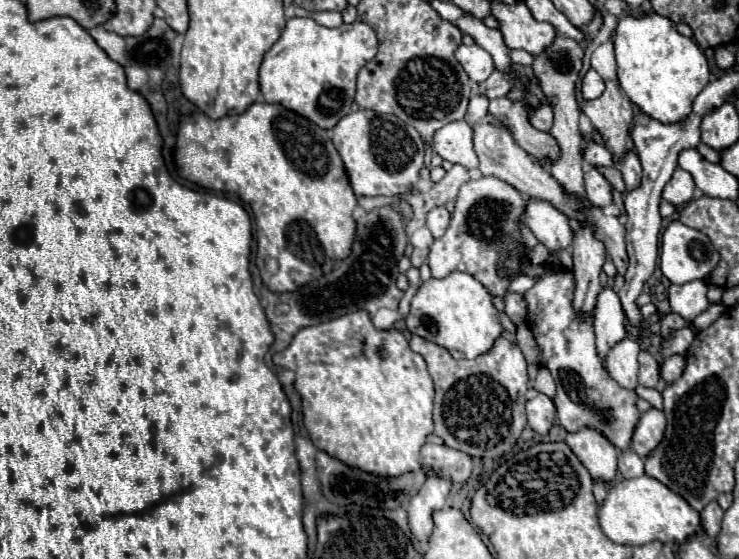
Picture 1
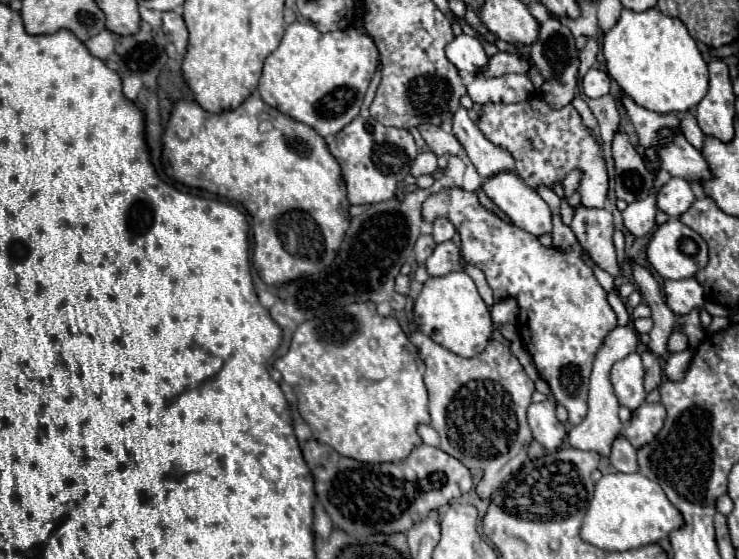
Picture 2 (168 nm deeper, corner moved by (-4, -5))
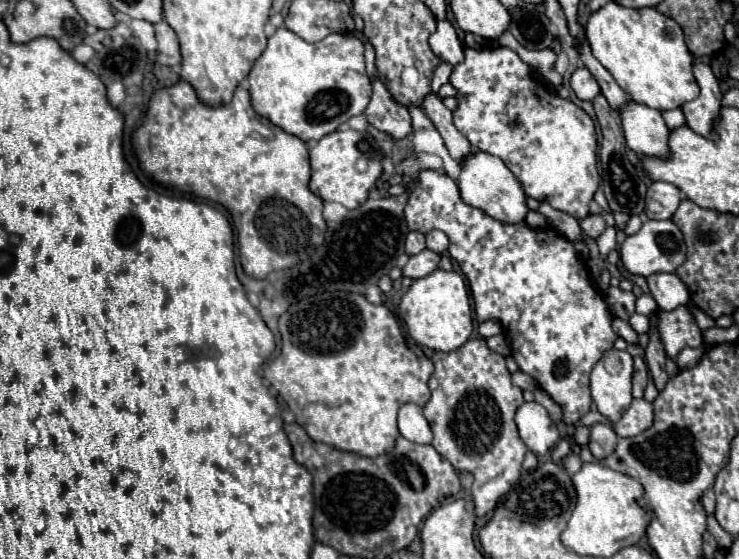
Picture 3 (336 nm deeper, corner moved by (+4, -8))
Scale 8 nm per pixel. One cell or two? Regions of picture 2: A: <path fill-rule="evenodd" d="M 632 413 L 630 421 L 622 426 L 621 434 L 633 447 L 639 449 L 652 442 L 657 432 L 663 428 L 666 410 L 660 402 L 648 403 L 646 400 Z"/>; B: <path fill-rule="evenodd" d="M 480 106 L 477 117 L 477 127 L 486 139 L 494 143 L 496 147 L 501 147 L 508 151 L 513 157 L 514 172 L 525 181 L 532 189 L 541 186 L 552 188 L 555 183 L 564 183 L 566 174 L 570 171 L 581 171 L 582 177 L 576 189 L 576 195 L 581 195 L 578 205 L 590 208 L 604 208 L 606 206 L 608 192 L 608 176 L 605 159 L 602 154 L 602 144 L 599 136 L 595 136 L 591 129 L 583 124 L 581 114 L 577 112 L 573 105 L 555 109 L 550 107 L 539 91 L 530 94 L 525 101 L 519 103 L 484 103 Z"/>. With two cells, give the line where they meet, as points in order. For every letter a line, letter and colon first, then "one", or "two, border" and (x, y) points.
A: one
B: one

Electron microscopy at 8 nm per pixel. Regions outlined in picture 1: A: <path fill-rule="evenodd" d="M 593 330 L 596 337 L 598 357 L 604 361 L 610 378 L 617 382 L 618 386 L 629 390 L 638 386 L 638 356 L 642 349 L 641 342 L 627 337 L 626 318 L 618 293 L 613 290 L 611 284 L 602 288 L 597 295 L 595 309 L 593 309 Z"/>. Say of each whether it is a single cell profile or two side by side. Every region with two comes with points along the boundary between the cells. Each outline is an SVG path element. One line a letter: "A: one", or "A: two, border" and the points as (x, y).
A: two, border (626, 337), (622, 337), (606, 353), (604, 361)

